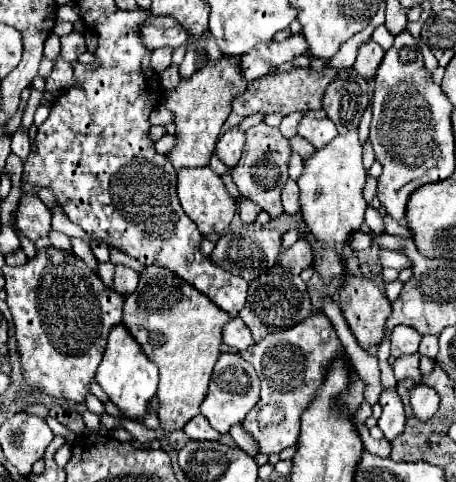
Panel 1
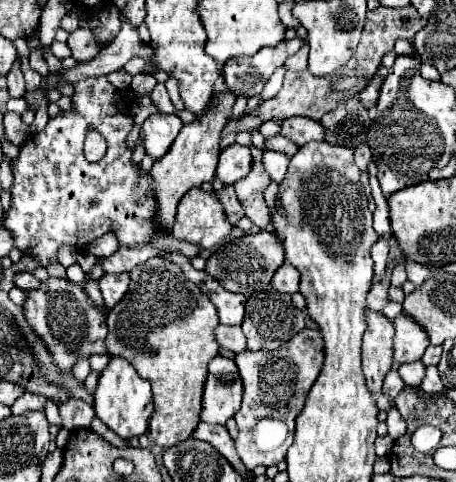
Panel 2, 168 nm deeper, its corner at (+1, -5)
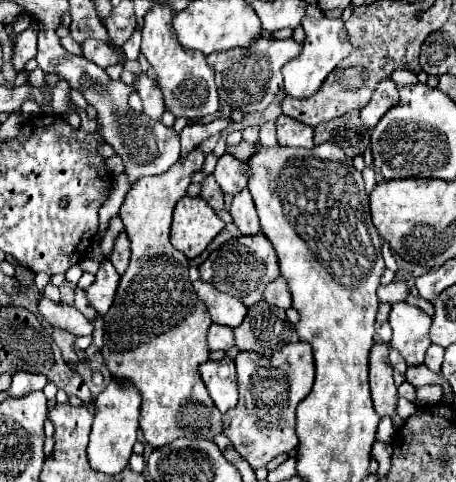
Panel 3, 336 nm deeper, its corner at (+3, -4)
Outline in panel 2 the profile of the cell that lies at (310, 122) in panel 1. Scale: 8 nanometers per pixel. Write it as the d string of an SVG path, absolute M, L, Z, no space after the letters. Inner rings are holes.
M294 117L282 123L282 135L302 147L310 141L324 141L326 131L320 121L314 121L308 117Z

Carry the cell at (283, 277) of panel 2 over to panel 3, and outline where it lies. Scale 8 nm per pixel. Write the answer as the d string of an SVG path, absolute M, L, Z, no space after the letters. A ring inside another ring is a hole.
M276 278L272 284L266 286L264 290L264 300L270 304L270 306L278 306L278 308L284 308L288 310L292 306L292 298L290 298L290 292L288 292L288 286L284 284L284 280Z

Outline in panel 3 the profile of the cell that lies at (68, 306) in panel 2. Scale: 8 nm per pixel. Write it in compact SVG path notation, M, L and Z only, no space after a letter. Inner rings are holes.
M42 298L38 308L44 320L48 320L52 326L66 328L74 336L92 336L94 330L92 324L74 306L66 306L62 302L50 302L48 298Z

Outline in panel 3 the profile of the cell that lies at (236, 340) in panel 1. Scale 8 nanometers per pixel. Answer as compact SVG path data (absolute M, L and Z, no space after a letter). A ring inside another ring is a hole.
M212 324L208 328L208 348L214 352L214 350L228 350L234 346L234 340L232 340L232 330L230 328L224 328L220 324Z

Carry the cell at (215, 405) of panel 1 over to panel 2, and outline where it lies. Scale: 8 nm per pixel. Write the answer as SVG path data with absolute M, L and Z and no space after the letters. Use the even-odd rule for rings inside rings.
M216 355L208 365L208 379L202 397L200 419L206 423L226 425L242 405L242 377L232 359Z

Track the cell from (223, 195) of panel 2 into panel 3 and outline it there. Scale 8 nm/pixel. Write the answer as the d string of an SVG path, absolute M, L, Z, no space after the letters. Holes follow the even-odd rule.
M206 176L202 180L202 190L200 190L200 196L208 202L208 206L212 206L214 210L222 210L222 192L220 192L220 186L216 184L214 176Z

